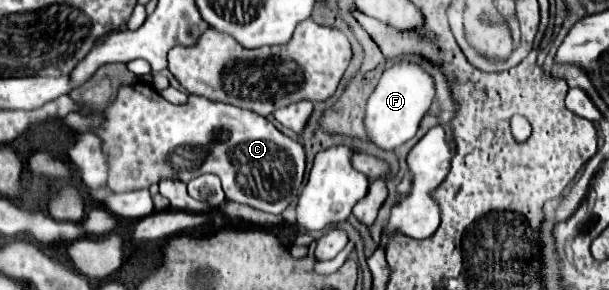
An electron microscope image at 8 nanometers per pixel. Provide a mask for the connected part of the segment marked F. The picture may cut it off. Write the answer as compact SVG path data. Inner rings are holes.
M400 60L392 64L382 74L376 90L368 100L364 120L368 136L384 150L398 148L416 134L418 122L428 112L432 100L434 100L434 78L428 74L428 70L424 70L422 64L410 60Z

